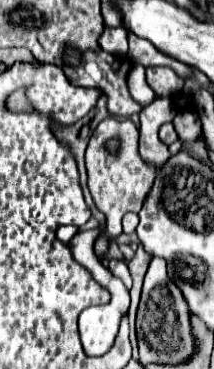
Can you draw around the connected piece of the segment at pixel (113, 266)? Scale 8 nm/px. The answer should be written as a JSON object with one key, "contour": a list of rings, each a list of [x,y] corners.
{"contour":[[[110,259],[110,263],[108,263],[108,271],[110,271],[114,277],[122,279],[122,283],[126,285],[126,289],[130,289],[130,287],[132,287],[132,279],[130,279],[130,273],[128,273],[128,267],[126,267],[126,263],[124,263],[124,261]]]}

